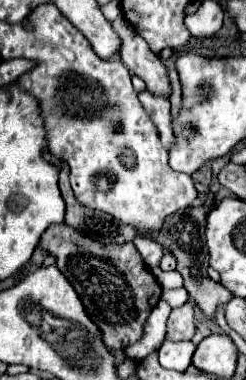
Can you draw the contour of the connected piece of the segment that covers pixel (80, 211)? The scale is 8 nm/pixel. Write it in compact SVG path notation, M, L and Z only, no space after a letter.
M57 163L59 165L59 189L65 199L67 211L65 211L65 223L79 231L81 235L101 241L101 243L131 243L139 233L133 225L123 225L119 219L113 219L111 215L103 211L95 211L89 207L79 205L75 201L71 185L69 185L69 165L67 163Z

